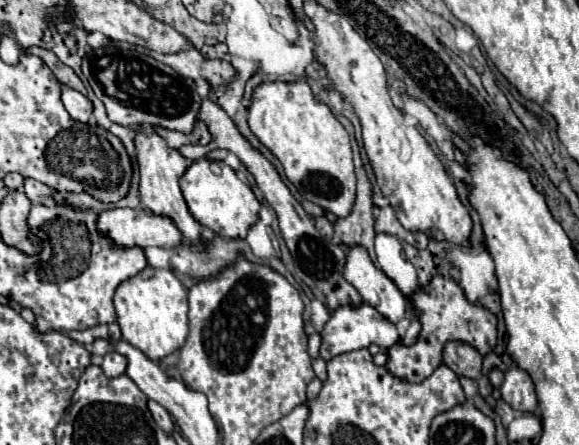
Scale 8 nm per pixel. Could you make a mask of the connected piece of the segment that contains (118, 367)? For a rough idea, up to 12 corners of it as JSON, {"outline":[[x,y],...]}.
{"outline":[[107,353],[101,369],[107,377],[119,377],[127,369],[127,359]]}

